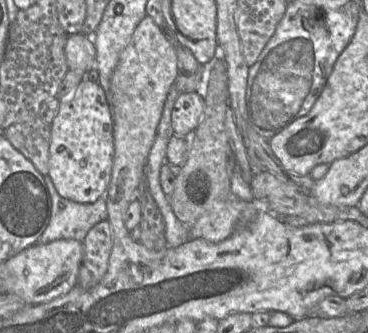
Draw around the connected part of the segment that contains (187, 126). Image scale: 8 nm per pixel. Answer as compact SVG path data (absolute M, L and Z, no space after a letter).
M197 91L178 94L171 112L171 124L175 136L184 137L198 127L204 106L204 97Z

